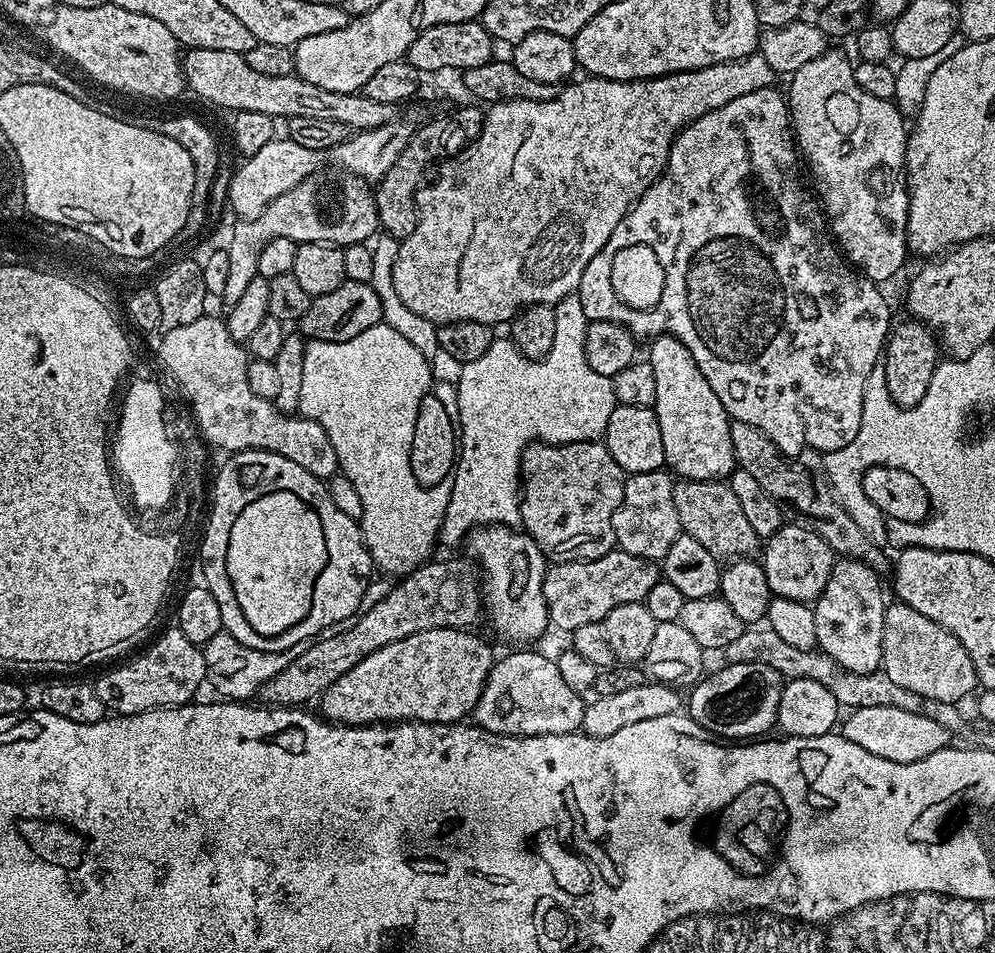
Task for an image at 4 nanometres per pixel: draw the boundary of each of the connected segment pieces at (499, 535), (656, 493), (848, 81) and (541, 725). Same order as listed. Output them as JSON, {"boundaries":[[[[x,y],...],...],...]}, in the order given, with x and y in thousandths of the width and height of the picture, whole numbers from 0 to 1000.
{"boundaries":[[[[491,550],[479,553],[470,559],[469,582],[480,593],[484,601],[484,642],[494,654],[494,659],[507,672],[539,672],[547,662],[552,662],[551,641],[547,626],[547,602],[549,584],[545,577],[531,563],[531,559],[509,550]]],[[[670,494],[634,497],[628,503],[625,527],[615,545],[619,575],[656,590],[666,589],[669,577],[685,560],[681,535],[677,531],[676,501]]],[[[829,52],[825,59],[795,77],[793,84],[796,85],[792,88],[790,104],[798,150],[810,176],[812,171],[812,176],[820,188],[819,200],[835,247],[852,276],[861,285],[872,294],[888,298],[902,288],[909,272],[914,272],[915,269],[913,198],[909,174],[915,134],[914,131],[909,131],[911,122],[897,106],[870,99],[870,94],[866,94],[866,90],[862,90],[860,85],[857,64],[852,64],[844,55]]],[[[515,684],[497,694],[478,738],[476,756],[502,772],[573,770],[585,765],[589,735],[565,712],[558,692],[543,684]]]]}

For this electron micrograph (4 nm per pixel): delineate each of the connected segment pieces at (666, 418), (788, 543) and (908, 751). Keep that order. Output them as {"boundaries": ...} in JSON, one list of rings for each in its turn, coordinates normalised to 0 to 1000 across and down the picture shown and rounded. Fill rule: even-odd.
{"boundaries":[[[[673,352],[660,353],[651,365],[649,380],[657,388],[659,438],[665,450],[667,486],[672,496],[685,504],[722,504],[735,501],[741,490],[738,468],[734,460],[736,441],[722,422],[722,413],[714,409],[710,392],[702,388],[702,380]]],[[[789,548],[777,562],[771,563],[766,575],[766,591],[777,626],[785,625],[798,632],[816,634],[824,626],[826,619],[830,619],[830,611],[834,607],[838,591],[838,580],[831,569],[822,565],[820,557],[807,549],[800,549]]],[[[870,741],[853,746],[851,751],[847,757],[848,764],[846,760],[846,771],[854,779],[866,783],[866,787],[887,790],[894,800],[923,800],[923,795],[931,795],[945,785],[954,784],[955,781],[955,769],[951,766],[951,762],[939,758],[939,753],[915,749],[915,745]],[[884,759],[892,760],[893,766],[896,767],[896,776],[888,776],[885,781],[880,778],[880,760]]]]}

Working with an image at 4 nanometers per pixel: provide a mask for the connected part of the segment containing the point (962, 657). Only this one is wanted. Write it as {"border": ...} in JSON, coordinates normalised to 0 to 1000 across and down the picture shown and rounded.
{"border":[[[904,632],[893,633],[888,639],[886,704],[902,720],[943,737],[961,739],[968,730],[976,731],[983,722],[979,695],[975,695],[971,678],[967,678],[959,665],[943,657],[943,653],[931,648],[931,644],[923,644],[923,640]]]}

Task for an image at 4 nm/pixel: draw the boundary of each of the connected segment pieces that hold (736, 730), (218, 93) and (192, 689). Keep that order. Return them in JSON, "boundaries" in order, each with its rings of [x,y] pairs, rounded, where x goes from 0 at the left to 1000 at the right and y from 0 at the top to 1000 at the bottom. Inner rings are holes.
{"boundaries":[[[[765,697],[730,699],[730,703],[713,705],[689,730],[689,747],[709,769],[736,779],[752,779],[767,773],[780,764],[782,737],[789,720],[782,703]]],[[[206,50],[190,51],[183,61],[185,82],[188,91],[201,102],[231,115],[230,118],[263,119],[272,122],[275,126],[290,127],[295,124],[321,124],[332,128],[344,128],[352,136],[367,139],[377,134],[393,131],[394,125],[400,118],[399,110],[376,107],[362,97],[341,97],[340,94],[324,94],[324,90],[316,90],[316,86],[308,86],[303,80],[268,81],[258,77],[248,68],[244,56],[225,52],[207,52]]],[[[173,657],[166,667],[159,668],[142,688],[135,689],[130,697],[121,697],[118,701],[103,706],[94,714],[94,721],[98,732],[103,732],[103,737],[109,742],[110,748],[130,751],[156,743],[178,743],[180,739],[188,739],[196,731],[193,729],[200,724],[201,717],[204,719],[206,714],[207,695],[202,677],[191,674],[181,664],[180,658]]]]}

